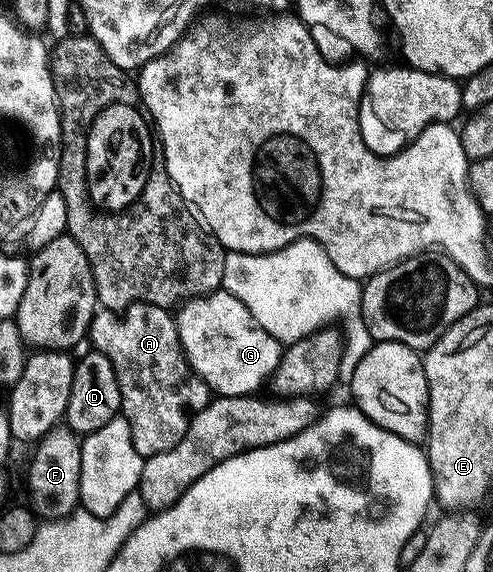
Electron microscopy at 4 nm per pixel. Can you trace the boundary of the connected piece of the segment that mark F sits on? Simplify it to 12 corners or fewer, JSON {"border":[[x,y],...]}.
{"border":[[58,425],[36,442],[32,508],[68,517],[80,502],[80,438]]}

